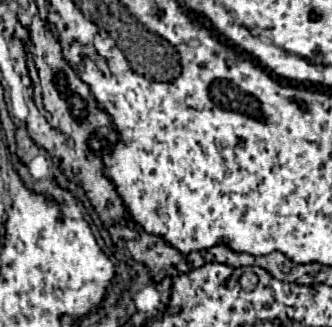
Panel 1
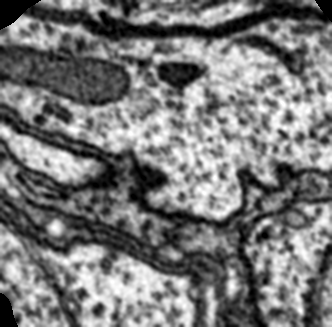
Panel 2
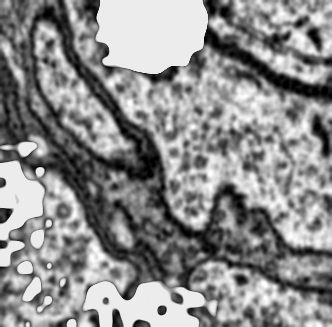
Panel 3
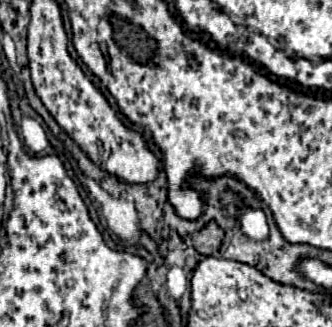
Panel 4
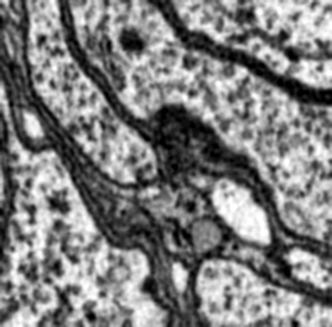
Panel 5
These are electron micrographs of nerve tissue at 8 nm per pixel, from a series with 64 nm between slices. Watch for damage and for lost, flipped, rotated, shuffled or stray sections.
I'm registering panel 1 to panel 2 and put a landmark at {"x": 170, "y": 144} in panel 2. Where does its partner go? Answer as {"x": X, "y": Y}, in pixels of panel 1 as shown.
{"x": 180, "y": 149}

